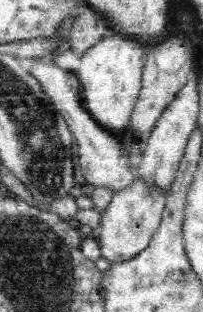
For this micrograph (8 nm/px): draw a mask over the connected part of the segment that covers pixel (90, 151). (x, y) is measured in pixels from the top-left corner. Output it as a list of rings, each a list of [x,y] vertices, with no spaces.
[[[35,57],[35,60],[31,62],[30,74],[38,80],[45,96],[49,98],[51,105],[64,116],[69,130],[73,133],[74,140],[78,144],[80,166],[86,182],[95,186],[113,187],[115,193],[125,188],[125,185],[131,184],[136,177],[132,175],[130,171],[132,168],[121,152],[119,137],[105,130],[101,123],[91,115],[91,111],[87,109],[82,100],[81,90],[74,73],[62,70],[53,60]]]

